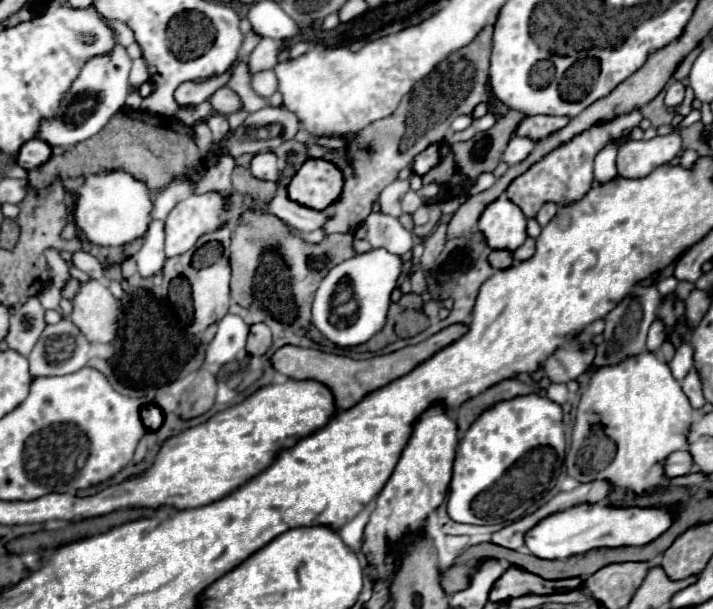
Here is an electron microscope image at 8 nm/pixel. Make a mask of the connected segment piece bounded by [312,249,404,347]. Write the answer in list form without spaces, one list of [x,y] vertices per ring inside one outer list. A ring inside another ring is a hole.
[[[372,249],[370,253],[354,255],[352,259],[336,265],[324,277],[324,281],[320,283],[320,287],[316,291],[316,297],[314,297],[314,303],[312,303],[312,323],[316,325],[316,329],[322,335],[326,335],[338,347],[354,347],[354,345],[366,343],[372,335],[376,335],[384,327],[386,313],[388,313],[388,307],[390,307],[390,295],[392,295],[396,281],[398,281],[402,271],[404,271],[404,265],[402,265],[400,257],[388,253],[386,249]],[[342,279],[346,279],[352,285],[352,291],[354,291],[354,297],[356,297],[356,303],[358,303],[358,311],[356,311],[356,315],[354,315],[354,319],[350,321],[348,327],[338,329],[330,321],[330,311],[332,311],[330,303],[332,303],[334,289]]]

